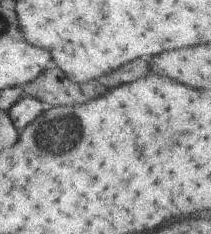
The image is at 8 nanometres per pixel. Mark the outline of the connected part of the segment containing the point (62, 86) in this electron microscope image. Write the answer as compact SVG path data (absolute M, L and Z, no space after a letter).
M49 67L47 71L42 71L33 81L23 86L23 90L29 95L42 103L51 103L51 107L85 103L79 85L69 83L69 79L57 67Z

